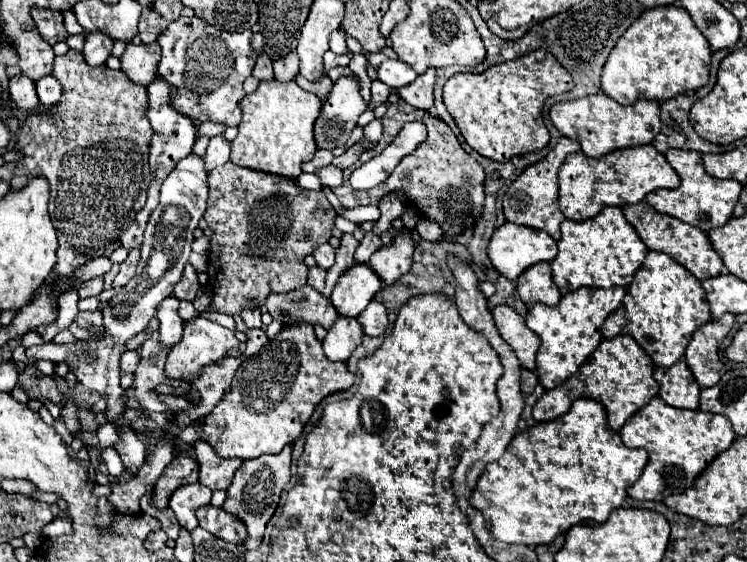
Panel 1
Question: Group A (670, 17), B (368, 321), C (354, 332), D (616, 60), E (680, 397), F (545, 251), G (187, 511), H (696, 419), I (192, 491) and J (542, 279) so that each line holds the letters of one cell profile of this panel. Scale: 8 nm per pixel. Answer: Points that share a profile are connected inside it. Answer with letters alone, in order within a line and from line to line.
A D
B
C
E
F
G I
H
J

